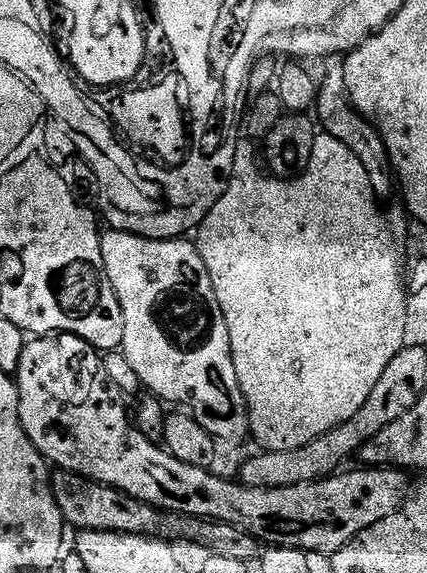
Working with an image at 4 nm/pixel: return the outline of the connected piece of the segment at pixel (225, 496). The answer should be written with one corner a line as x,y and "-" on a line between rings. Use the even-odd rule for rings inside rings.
62,332
32,337
21,352
17,371
19,419
31,443
52,467
60,471
76,474
102,486
110,486
137,501
154,506
160,512
172,510
188,519
224,522
251,534
260,543
288,546
312,555
334,556
363,530
390,514
399,513
408,501
408,475
398,468
358,468
352,474
336,472
318,482
285,488
253,488
235,480
230,482
227,478
218,478
210,474
210,469
202,466
185,464
167,453
162,445
151,443
135,429
129,410
119,403
118,396
107,387
107,374
99,358
100,351
91,347
85,339
76,334
67,338

